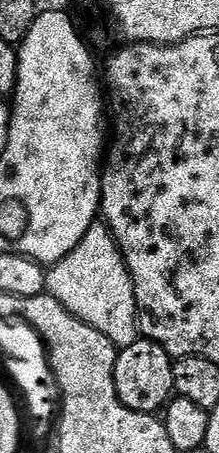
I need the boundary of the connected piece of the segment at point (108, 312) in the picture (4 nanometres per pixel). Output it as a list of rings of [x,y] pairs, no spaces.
[[[104,222],[93,223],[91,229],[87,229],[87,237],[83,237],[83,241],[79,241],[79,245],[75,245],[75,249],[71,249],[67,257],[63,257],[63,261],[48,268],[45,290],[48,295],[55,297],[55,301],[59,301],[59,305],[63,305],[63,309],[67,309],[67,313],[79,317],[79,321],[91,325],[91,329],[99,329],[99,333],[103,333],[103,337],[107,337],[107,341],[111,341],[118,349],[131,345],[139,337],[137,302],[131,273],[127,269],[115,237]]]

